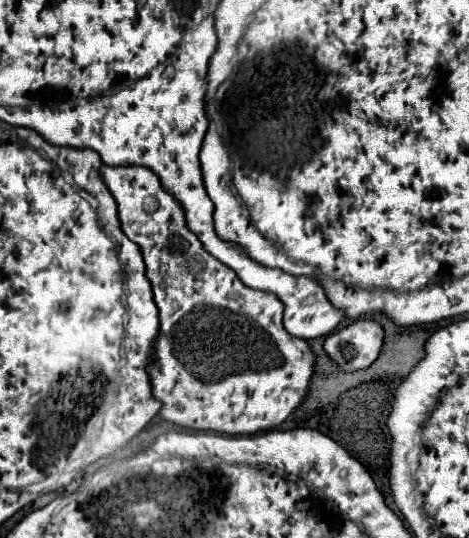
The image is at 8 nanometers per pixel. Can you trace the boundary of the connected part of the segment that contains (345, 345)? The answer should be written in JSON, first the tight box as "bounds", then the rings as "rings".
{"bounds":[323,319,383,371],"rings":[[[357,319],[351,325],[327,335],[323,349],[343,371],[367,369],[379,355],[383,329],[371,319]]]}

